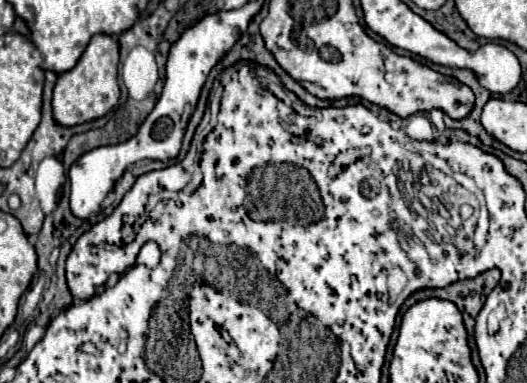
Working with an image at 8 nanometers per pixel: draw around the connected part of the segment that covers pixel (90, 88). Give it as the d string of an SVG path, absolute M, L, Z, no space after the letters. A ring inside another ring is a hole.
M96 34L96 36L92 36L88 48L84 50L84 54L76 62L76 66L72 70L58 74L58 82L54 86L54 98L52 98L54 118L58 124L74 126L74 124L82 124L86 120L102 118L112 106L116 106L116 102L120 98L118 52L120 52L120 44L118 44L116 36Z

